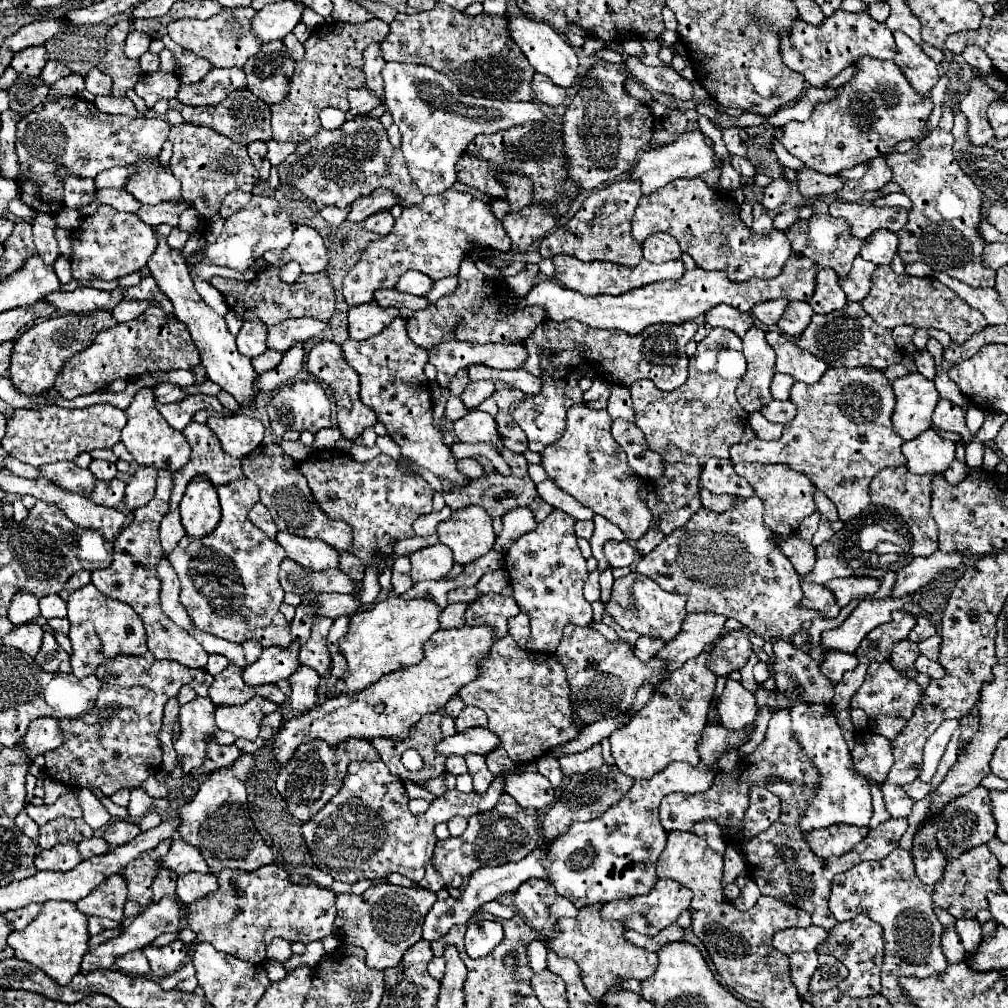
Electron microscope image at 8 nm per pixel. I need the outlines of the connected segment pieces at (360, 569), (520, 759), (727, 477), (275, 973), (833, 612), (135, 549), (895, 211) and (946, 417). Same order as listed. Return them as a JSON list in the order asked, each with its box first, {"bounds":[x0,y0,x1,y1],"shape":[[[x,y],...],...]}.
[{"bounds":[340,554,364,582],"shape":[[[342,554],[340,556],[340,572],[346,572],[346,576],[350,576],[354,582],[360,582],[362,578],[364,578],[364,566],[362,566],[362,562],[356,558],[356,556],[352,556],[352,554]]]},{"bounds":[458,634,578,764],"shape":[[[508,634],[492,644],[490,656],[480,664],[480,674],[458,692],[464,704],[478,706],[488,716],[488,728],[500,736],[504,750],[514,764],[530,764],[540,760],[546,750],[566,744],[578,736],[570,722],[572,702],[566,672],[554,654],[530,652],[518,648]]]},{"bounds":[700,460,754,498],"shape":[[[708,460],[704,464],[700,486],[714,494],[734,494],[742,498],[754,496],[750,484],[734,472],[730,460]]]},{"bounds":[262,960,286,982],"shape":[[[264,960],[262,966],[266,968],[266,974],[268,974],[268,978],[270,978],[272,982],[274,982],[274,980],[280,980],[282,976],[286,976],[284,966],[282,966],[280,962],[276,962],[276,960]]]},{"bounds":[802,582,840,618],"shape":[[[802,582],[802,608],[810,608],[810,610],[818,610],[822,612],[822,618],[836,618],[840,608],[836,606],[834,596],[830,594],[830,590],[826,590],[820,584],[812,584],[812,582]]]},{"bounds":[92,470,208,668],"shape":[[[158,470],[158,486],[154,492],[154,498],[138,508],[134,512],[134,522],[123,529],[114,540],[114,560],[108,568],[104,570],[94,570],[92,572],[92,584],[106,596],[114,600],[122,600],[130,604],[138,616],[144,622],[146,636],[148,636],[148,650],[158,658],[158,660],[174,660],[180,664],[186,664],[188,668],[204,668],[208,654],[206,650],[182,628],[170,622],[168,616],[162,616],[160,610],[160,600],[158,600],[158,590],[160,590],[160,580],[156,574],[158,560],[162,558],[162,546],[158,538],[158,526],[160,520],[166,516],[170,508],[170,496],[172,496],[172,472]]]},{"bounds":[830,200,908,238],"shape":[[[834,200],[830,204],[830,216],[844,218],[850,224],[850,234],[856,238],[868,238],[874,230],[886,228],[890,232],[898,232],[904,228],[908,210],[898,206],[872,206],[872,204],[858,204],[858,202],[840,202]]]},{"bounds":[932,398,972,442],"shape":[[[944,398],[938,400],[938,404],[936,404],[936,408],[934,408],[932,422],[934,422],[938,428],[942,428],[942,430],[960,434],[964,442],[970,442],[970,440],[972,440],[972,432],[970,432],[968,426],[966,426],[966,410],[964,410],[962,406],[952,404],[950,400],[944,400]]]}]

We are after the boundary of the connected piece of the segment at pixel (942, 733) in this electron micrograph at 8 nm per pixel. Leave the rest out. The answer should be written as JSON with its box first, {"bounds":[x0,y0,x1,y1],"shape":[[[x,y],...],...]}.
{"bounds":[920,720,958,782],"shape":[[[946,720],[942,722],[942,726],[926,740],[926,746],[924,746],[924,766],[922,766],[922,772],[920,772],[920,780],[924,782],[932,782],[932,776],[936,772],[936,766],[946,750],[946,744],[952,736],[952,732],[956,730],[958,726],[958,720]]]}

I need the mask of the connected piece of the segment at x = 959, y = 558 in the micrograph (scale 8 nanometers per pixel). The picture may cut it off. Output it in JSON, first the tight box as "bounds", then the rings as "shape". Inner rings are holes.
{"bounds":[890,552,964,596],"shape":[[[936,552],[928,558],[914,558],[908,566],[896,572],[896,582],[890,596],[906,596],[914,594],[918,588],[932,582],[940,572],[948,568],[958,568],[964,562],[964,556],[958,552]]]}

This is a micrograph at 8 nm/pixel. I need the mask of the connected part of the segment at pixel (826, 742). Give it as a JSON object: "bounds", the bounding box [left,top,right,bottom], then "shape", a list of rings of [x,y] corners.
{"bounds":[790,704,873,832],"shape":[[[796,704],[790,708],[790,716],[792,716],[794,738],[798,740],[804,754],[812,760],[814,768],[820,774],[816,794],[798,820],[800,830],[810,832],[834,824],[850,824],[858,828],[868,826],[873,814],[870,786],[868,780],[862,778],[852,766],[850,750],[836,722],[834,710],[822,704]]]}

